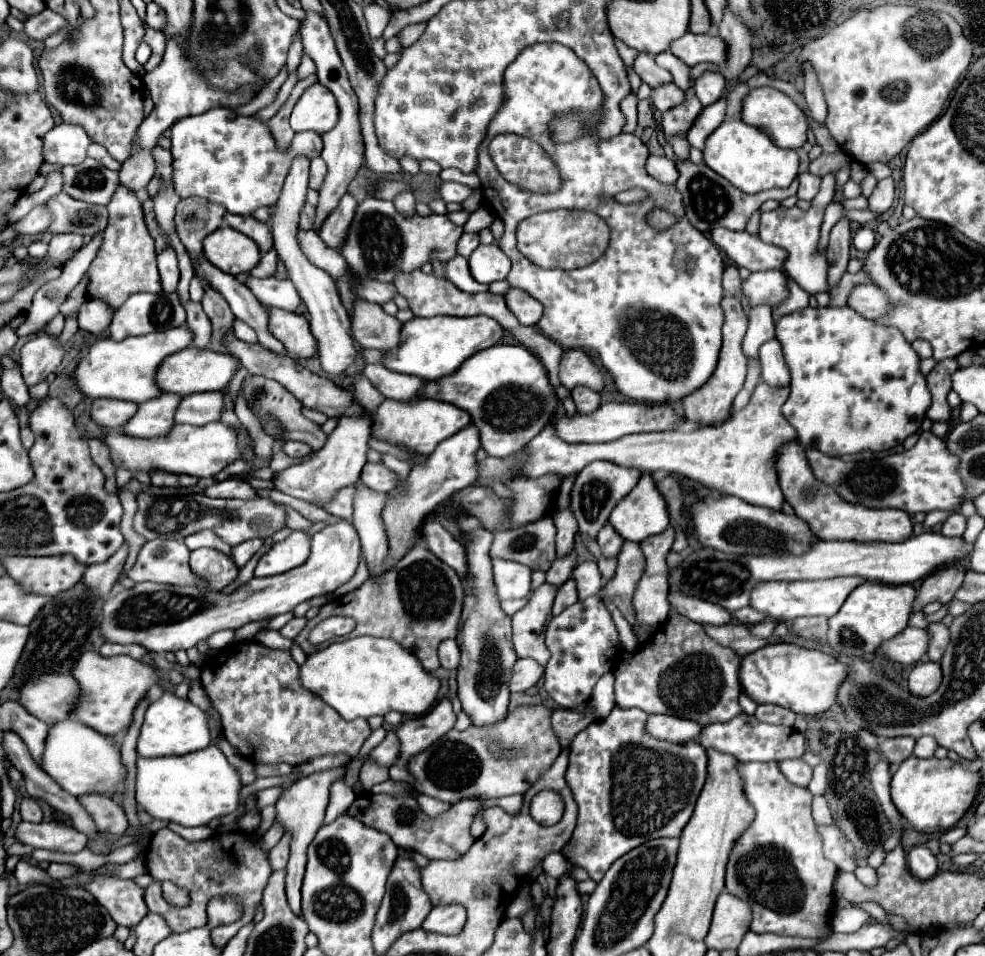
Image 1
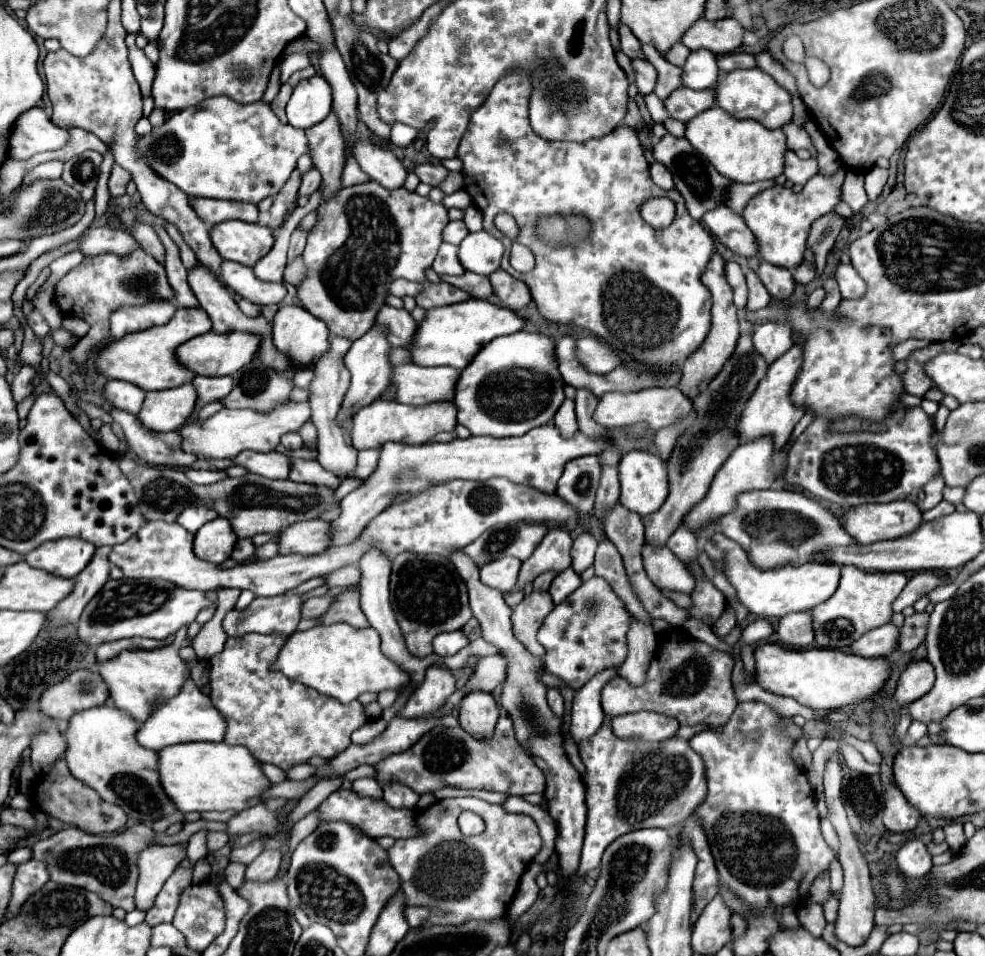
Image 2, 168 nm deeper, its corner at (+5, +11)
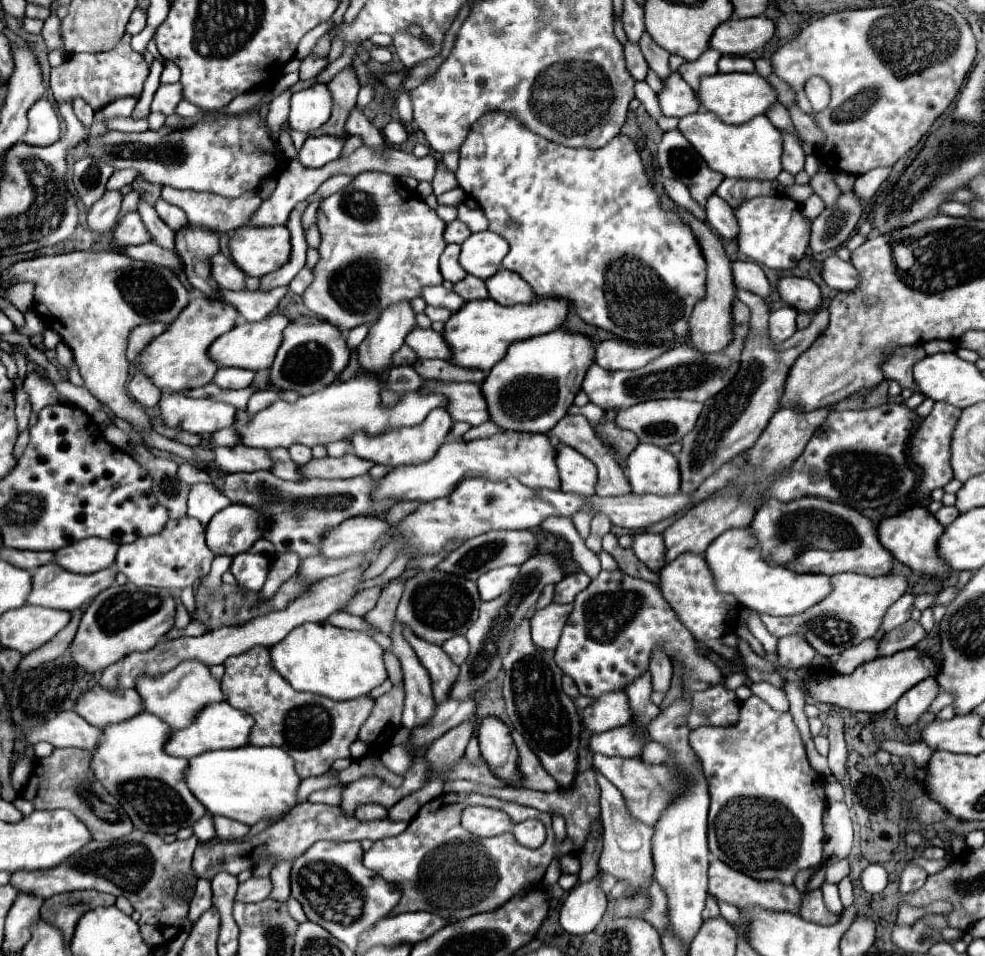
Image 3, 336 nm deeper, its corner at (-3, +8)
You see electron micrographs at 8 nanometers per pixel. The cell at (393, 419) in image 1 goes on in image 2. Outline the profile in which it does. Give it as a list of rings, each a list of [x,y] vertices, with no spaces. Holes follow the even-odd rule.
[[[376,399],[374,403],[360,409],[352,419],[352,443],[358,451],[380,447],[384,441],[400,441],[410,445],[422,445],[440,431],[454,431],[458,409],[454,403],[428,403],[422,407],[400,405],[390,399]]]

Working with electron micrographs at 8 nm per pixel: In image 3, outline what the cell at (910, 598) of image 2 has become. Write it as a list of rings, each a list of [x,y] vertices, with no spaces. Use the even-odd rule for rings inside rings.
[[[904,594],[892,608],[888,608],[880,630],[890,632],[890,630],[902,626],[906,620],[910,620],[912,608],[914,608],[914,594]]]

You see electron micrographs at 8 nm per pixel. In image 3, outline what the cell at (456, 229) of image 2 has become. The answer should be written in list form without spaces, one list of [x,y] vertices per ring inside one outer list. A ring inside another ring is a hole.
[[[454,220],[454,222],[450,222],[450,224],[446,224],[446,230],[444,230],[444,240],[448,242],[448,244],[462,244],[468,236],[470,236],[472,232],[468,230],[468,226],[464,224],[464,222],[460,222],[460,220]]]

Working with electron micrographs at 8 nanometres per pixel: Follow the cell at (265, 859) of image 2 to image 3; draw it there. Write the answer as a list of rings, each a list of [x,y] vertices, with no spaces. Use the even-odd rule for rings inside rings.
[[[250,878],[238,886],[236,900],[238,902],[260,902],[268,898],[270,888],[272,888],[270,878]]]

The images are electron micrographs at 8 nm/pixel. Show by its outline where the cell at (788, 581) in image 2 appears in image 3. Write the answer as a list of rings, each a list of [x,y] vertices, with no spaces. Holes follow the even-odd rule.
[[[752,526],[730,528],[720,534],[704,552],[712,570],[716,590],[732,594],[746,608],[770,614],[770,616],[792,616],[818,604],[832,592],[830,578],[824,574],[798,574],[786,566],[770,566],[760,556],[760,542],[756,540]]]

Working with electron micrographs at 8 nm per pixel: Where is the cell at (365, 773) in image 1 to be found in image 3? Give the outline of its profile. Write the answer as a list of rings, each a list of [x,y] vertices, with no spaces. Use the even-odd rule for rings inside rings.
[[[362,804],[356,810],[356,818],[362,820],[362,822],[380,820],[380,818],[386,818],[386,816],[388,816],[388,810],[384,810],[384,806],[380,806],[380,804]]]

